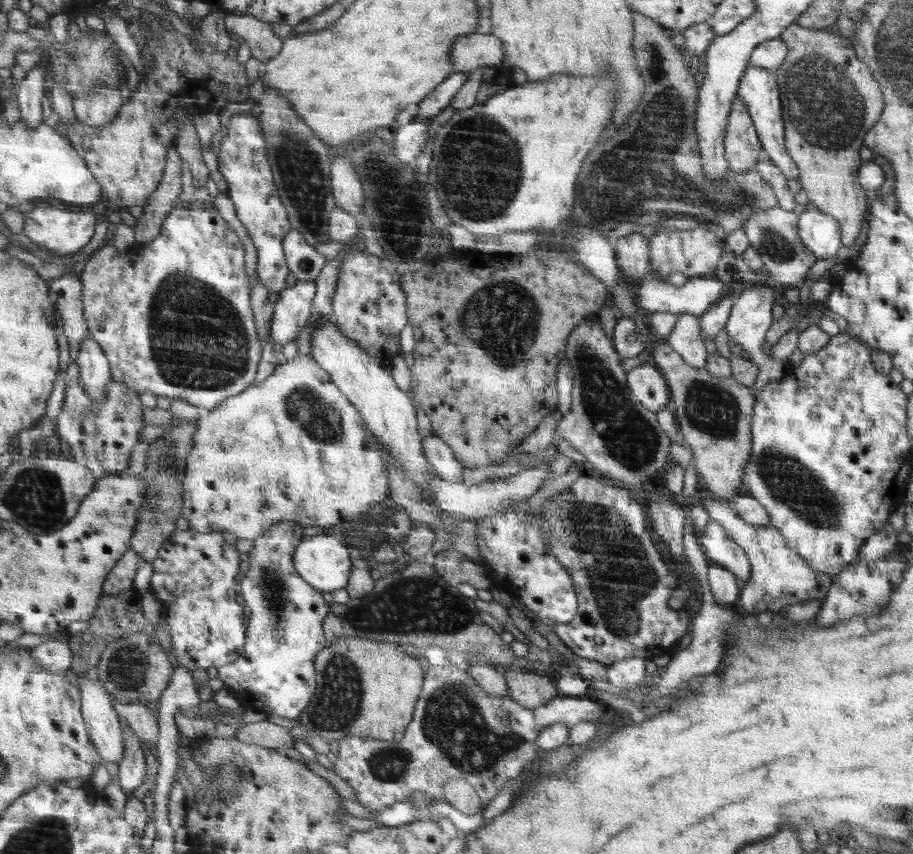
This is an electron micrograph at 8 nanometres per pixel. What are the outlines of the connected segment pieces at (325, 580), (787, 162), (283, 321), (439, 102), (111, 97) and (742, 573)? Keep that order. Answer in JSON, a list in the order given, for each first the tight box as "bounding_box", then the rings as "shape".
[{"bounding_box":[295,536,357,592],"shape":[[[339,536],[305,538],[295,552],[299,574],[321,592],[347,588],[357,564],[349,558],[349,548]]]},{"bounding_box":[737,64,797,180],"shape":[[[747,64],[745,74],[739,82],[737,100],[741,100],[745,104],[745,110],[749,112],[749,116],[753,120],[755,132],[763,146],[763,158],[767,158],[771,164],[775,164],[787,180],[795,180],[797,164],[793,164],[793,160],[789,158],[789,154],[785,150],[785,134],[783,134],[785,128],[783,128],[783,114],[781,114],[781,106],[779,106],[779,94],[777,94],[779,84],[775,84],[775,74],[777,74],[777,70],[767,70],[767,68]]]},{"bounding_box":[273,280,319,346],"shape":[[[315,280],[297,282],[293,288],[287,288],[279,294],[273,318],[273,342],[285,346],[291,340],[297,340],[301,330],[313,316],[313,304],[317,298],[319,286]]]},{"bounding_box":[415,74,469,120],"shape":[[[451,74],[433,94],[429,94],[421,104],[417,104],[415,120],[431,120],[451,106],[459,90],[469,82],[469,74]]]},{"bounding_box":[75,90,125,128],"shape":[[[101,90],[89,98],[75,100],[75,112],[81,124],[93,128],[105,128],[117,122],[117,116],[125,108],[119,90]]]},{"bounding_box":[699,520,749,582],"shape":[[[709,520],[707,526],[703,528],[701,536],[699,536],[699,544],[703,554],[715,562],[717,566],[725,568],[727,572],[733,572],[741,582],[745,582],[749,578],[749,560],[745,556],[745,552],[741,550],[739,544],[735,544],[725,530],[719,526],[719,522]]]}]

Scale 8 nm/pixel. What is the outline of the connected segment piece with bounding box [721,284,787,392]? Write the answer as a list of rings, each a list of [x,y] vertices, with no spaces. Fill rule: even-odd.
[[[747,284],[747,288],[743,288],[737,298],[733,300],[733,306],[731,306],[731,312],[729,312],[729,318],[725,322],[725,328],[721,332],[721,338],[727,342],[731,340],[737,348],[743,348],[747,350],[747,356],[751,358],[751,364],[759,366],[759,378],[755,382],[755,392],[761,392],[763,386],[767,386],[769,382],[781,382],[785,378],[785,370],[787,370],[787,364],[779,364],[779,362],[771,362],[767,360],[759,346],[763,342],[763,336],[765,330],[769,328],[771,324],[771,302],[773,302],[773,296],[771,296],[771,290],[765,288],[765,284]]]

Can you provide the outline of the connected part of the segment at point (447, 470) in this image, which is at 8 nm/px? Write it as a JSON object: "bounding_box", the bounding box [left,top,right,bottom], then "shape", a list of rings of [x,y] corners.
{"bounding_box":[425,436,467,484],"shape":[[[437,436],[427,438],[425,450],[427,450],[427,458],[431,460],[439,478],[445,478],[447,482],[455,482],[455,484],[465,480],[467,466],[455,456],[453,448],[449,444],[445,444],[441,438],[437,438]]]}

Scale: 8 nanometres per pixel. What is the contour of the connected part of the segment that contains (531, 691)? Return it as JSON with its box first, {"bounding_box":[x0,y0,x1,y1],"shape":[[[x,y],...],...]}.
{"bounding_box":[505,662,561,710],"shape":[[[521,662],[509,666],[509,672],[505,676],[507,676],[509,688],[511,688],[509,698],[529,710],[543,708],[551,700],[561,698],[561,692],[557,692],[557,688],[549,680],[549,676],[535,674]]]}

